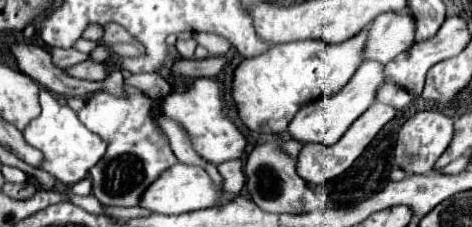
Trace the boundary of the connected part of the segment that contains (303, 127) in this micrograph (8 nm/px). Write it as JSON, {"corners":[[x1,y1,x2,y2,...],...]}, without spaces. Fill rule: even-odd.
{"corners":[[362,62,358,66,356,74,352,76,352,80,338,94,328,96,324,100,314,100,314,102,306,104,306,108,298,110,298,116,294,116,294,120,288,126,290,138,294,138,302,144,320,142,324,146,332,146,350,128,350,124,370,108,370,104,374,102,378,84,382,84,382,82,384,82,384,66,378,62]]}

